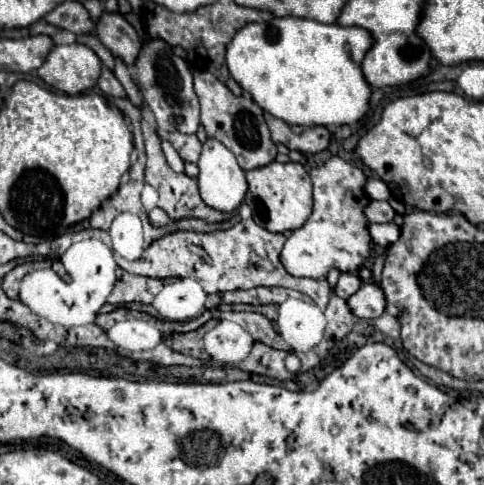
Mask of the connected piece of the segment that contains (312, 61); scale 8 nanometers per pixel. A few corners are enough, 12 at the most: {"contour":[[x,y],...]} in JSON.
{"contour":[[244,25],[226,65],[290,125],[368,111],[362,27]]}

